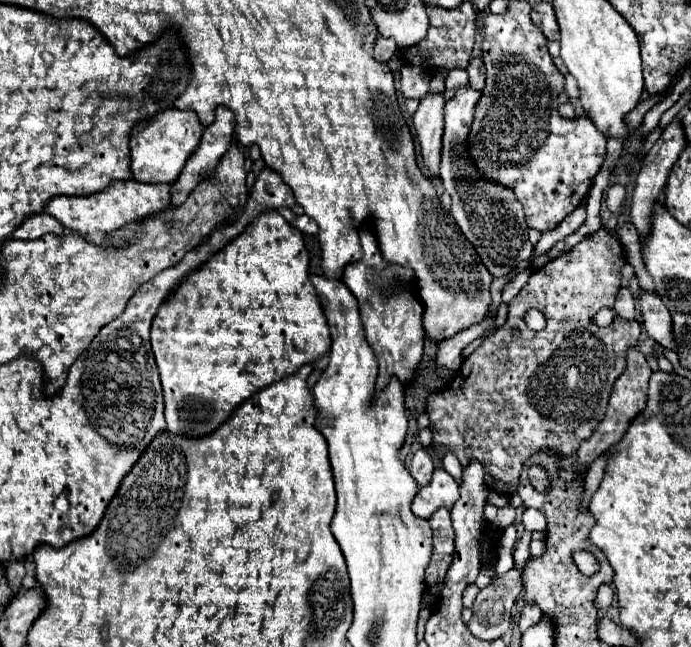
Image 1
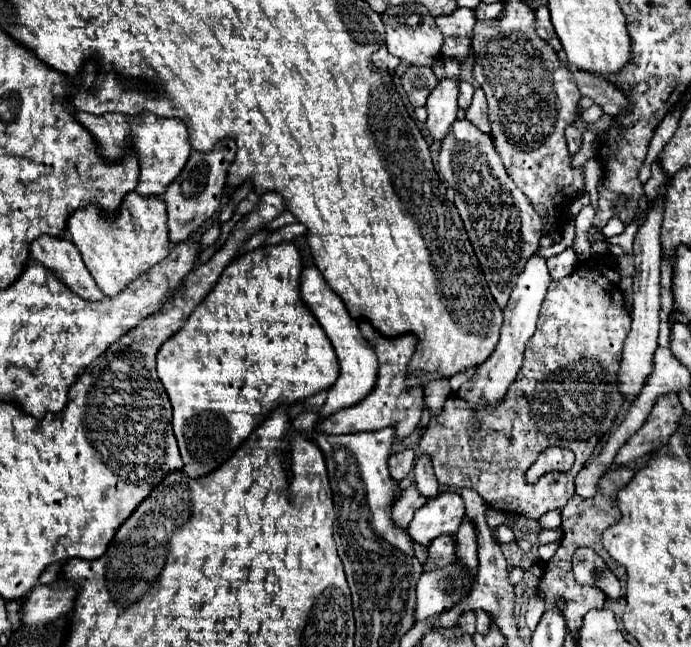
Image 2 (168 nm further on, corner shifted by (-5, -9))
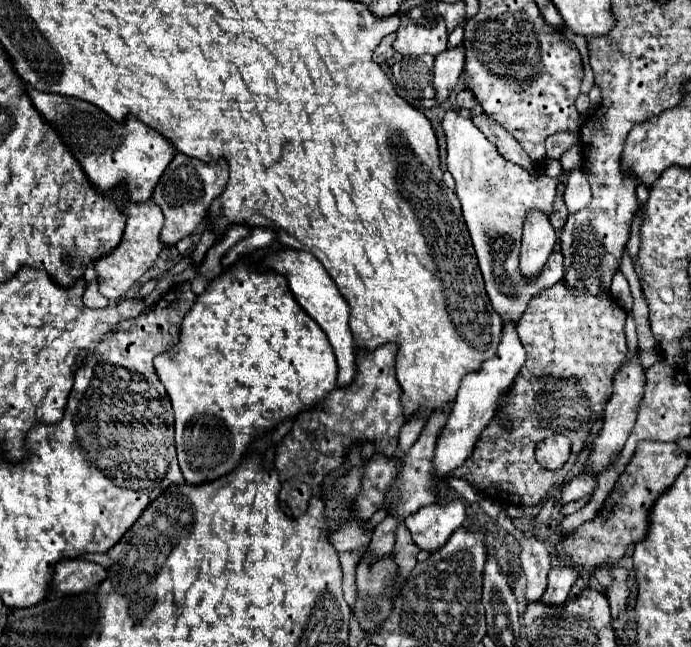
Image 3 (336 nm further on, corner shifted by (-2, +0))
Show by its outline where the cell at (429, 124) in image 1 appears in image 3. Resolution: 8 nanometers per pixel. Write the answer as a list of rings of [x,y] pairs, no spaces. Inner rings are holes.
[[[464,47],[446,49],[444,53],[436,55],[434,61],[434,89],[436,89],[436,103],[444,103],[452,89],[458,83],[458,77],[464,69]]]

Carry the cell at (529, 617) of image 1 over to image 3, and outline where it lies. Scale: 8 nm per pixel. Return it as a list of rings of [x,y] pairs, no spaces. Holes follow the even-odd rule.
[[[512,531],[512,535],[520,541],[522,553],[520,553],[520,563],[528,579],[526,587],[526,601],[534,603],[540,601],[544,589],[546,589],[546,577],[550,571],[550,551],[546,549],[544,543],[536,541],[534,537],[524,537],[522,531]]]

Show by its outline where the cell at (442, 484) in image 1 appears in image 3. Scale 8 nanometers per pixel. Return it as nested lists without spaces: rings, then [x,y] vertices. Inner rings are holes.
[[[452,499],[448,503],[432,503],[404,519],[408,531],[416,545],[424,551],[440,549],[448,537],[464,525],[466,509],[462,499]]]

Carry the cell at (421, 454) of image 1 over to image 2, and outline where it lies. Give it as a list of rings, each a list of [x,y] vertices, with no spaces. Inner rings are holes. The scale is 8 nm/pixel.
[[[411,486],[409,490],[405,490],[405,494],[397,500],[397,504],[393,506],[393,512],[391,512],[391,518],[395,522],[395,526],[399,528],[407,528],[409,522],[413,520],[413,514],[417,508],[421,508],[427,500],[417,492],[415,486]]]

